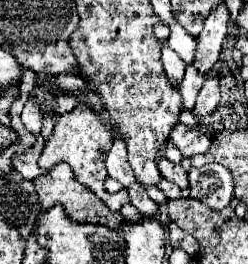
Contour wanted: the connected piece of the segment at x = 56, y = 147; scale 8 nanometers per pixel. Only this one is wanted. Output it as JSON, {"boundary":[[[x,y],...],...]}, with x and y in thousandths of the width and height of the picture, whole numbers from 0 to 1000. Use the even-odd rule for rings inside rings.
{"boundary":[[[315,386],[298,402],[290,424],[274,432],[250,432],[234,455],[226,455],[226,477],[218,477],[218,500],[210,515],[185,530],[185,553],[169,568],[169,591],[153,606],[161,636],[169,644],[210,644],[218,621],[234,614],[274,614],[306,659],[306,682],[331,689],[339,705],[355,705],[363,720],[379,720],[379,735],[395,735],[395,750],[411,750],[411,765],[444,788],[444,795],[484,795],[492,773],[524,765],[516,735],[435,735],[419,720],[419,682],[427,682],[427,636],[419,636],[419,598],[444,568],[460,538],[460,508],[452,492],[379,432],[379,417],[339,394],[339,386]]]}

